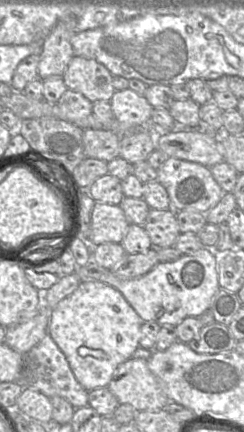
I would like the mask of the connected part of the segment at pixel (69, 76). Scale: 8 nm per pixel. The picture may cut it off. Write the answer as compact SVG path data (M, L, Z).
M73 56L62 75L67 89L81 93L91 103L110 101L115 89L113 75L95 60Z

